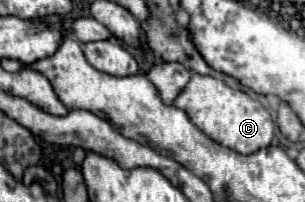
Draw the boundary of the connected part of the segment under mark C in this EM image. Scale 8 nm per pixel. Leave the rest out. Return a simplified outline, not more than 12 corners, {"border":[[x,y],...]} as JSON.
{"border":[[194,74],[174,100],[206,136],[240,154],[270,146],[258,100]]}

